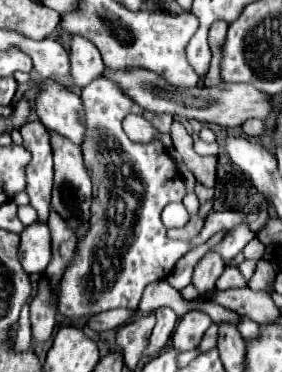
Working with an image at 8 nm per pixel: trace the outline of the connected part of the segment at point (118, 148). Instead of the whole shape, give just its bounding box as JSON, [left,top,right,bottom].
[60,78,244,318]

